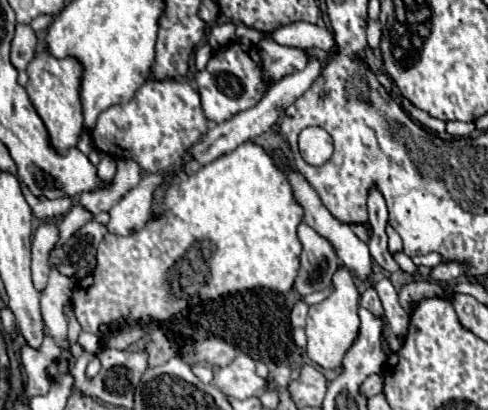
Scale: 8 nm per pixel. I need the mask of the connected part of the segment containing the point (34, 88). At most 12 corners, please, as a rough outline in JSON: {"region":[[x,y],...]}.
{"region":[[46,51],[28,63],[26,93],[52,149],[82,133],[82,65]]}

